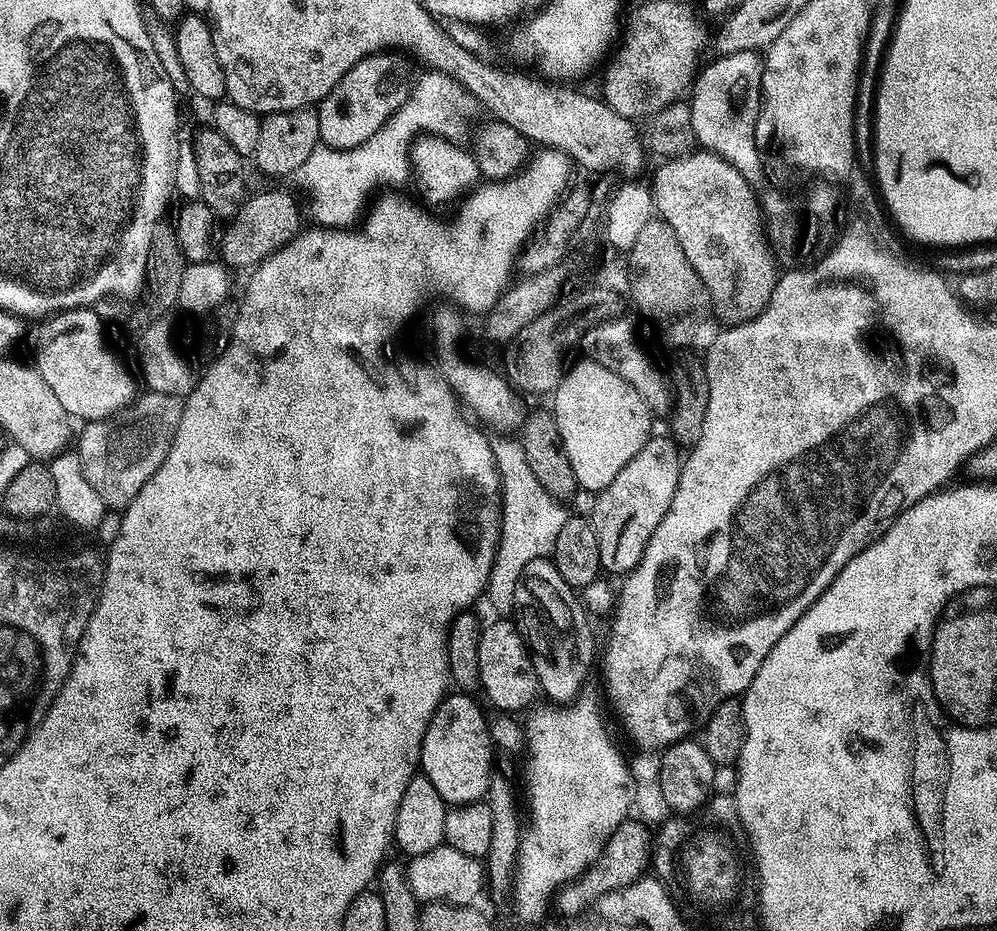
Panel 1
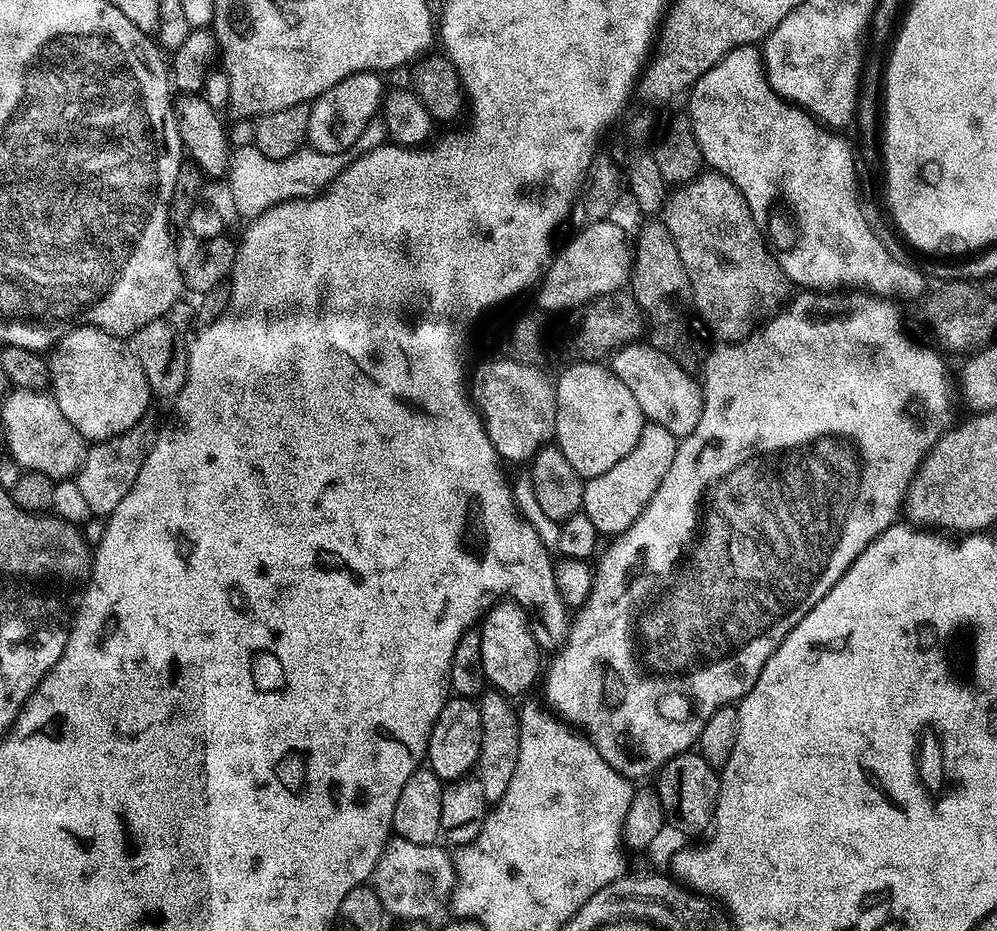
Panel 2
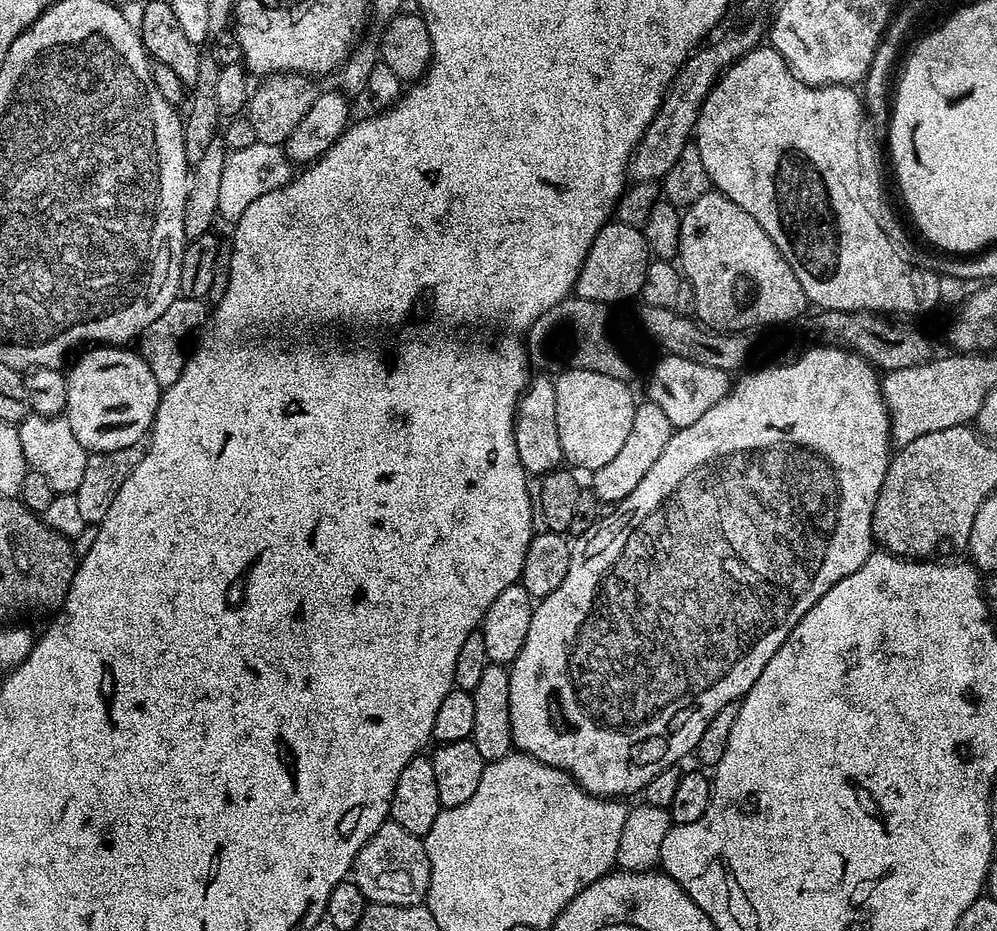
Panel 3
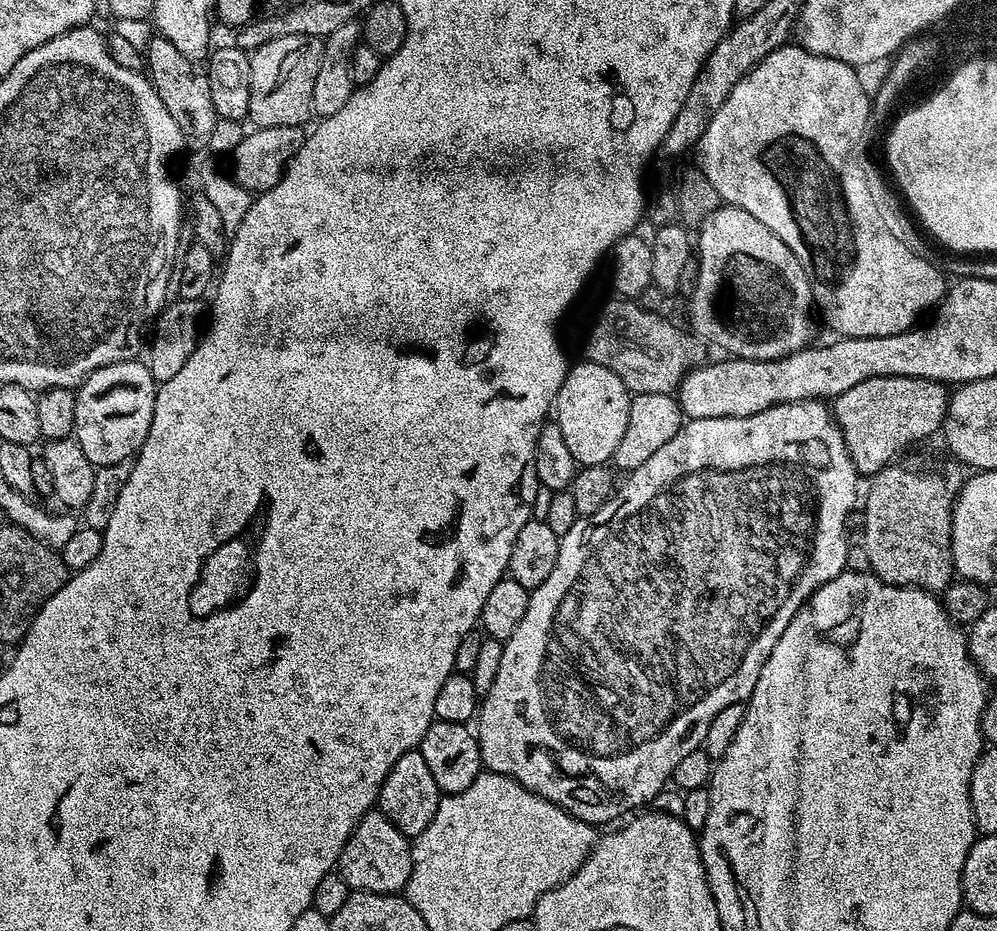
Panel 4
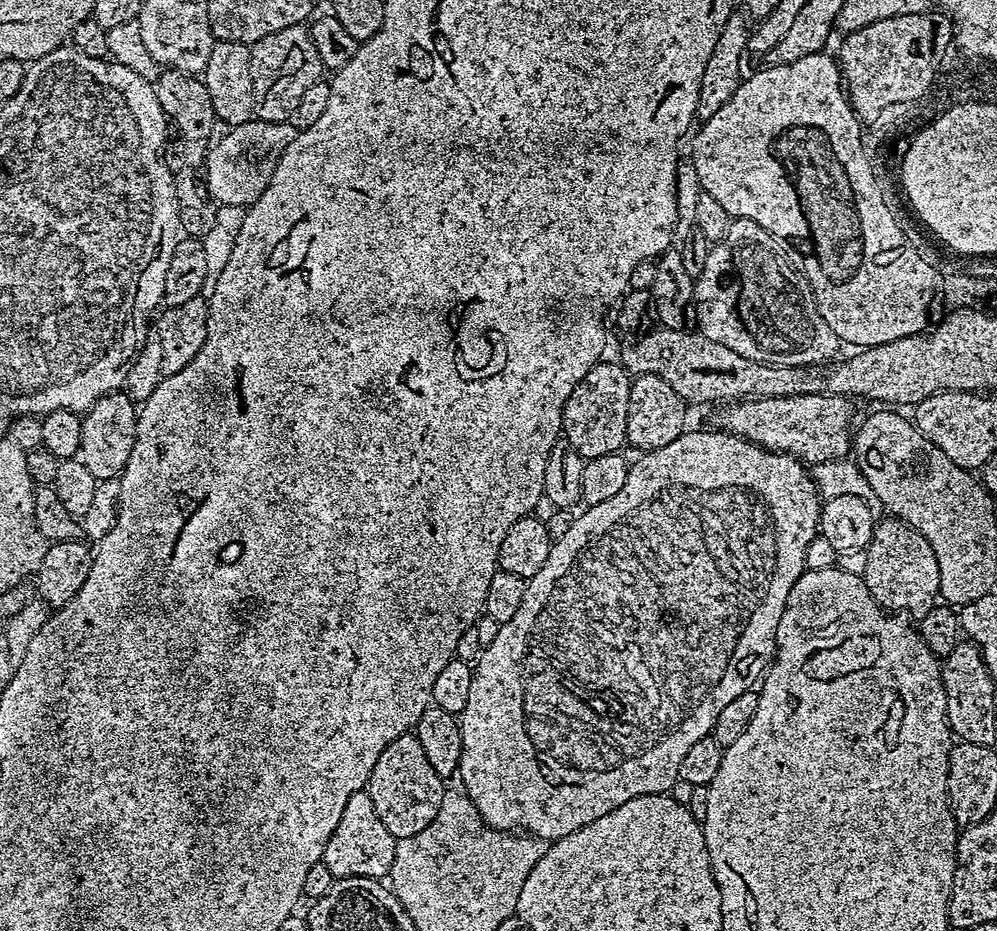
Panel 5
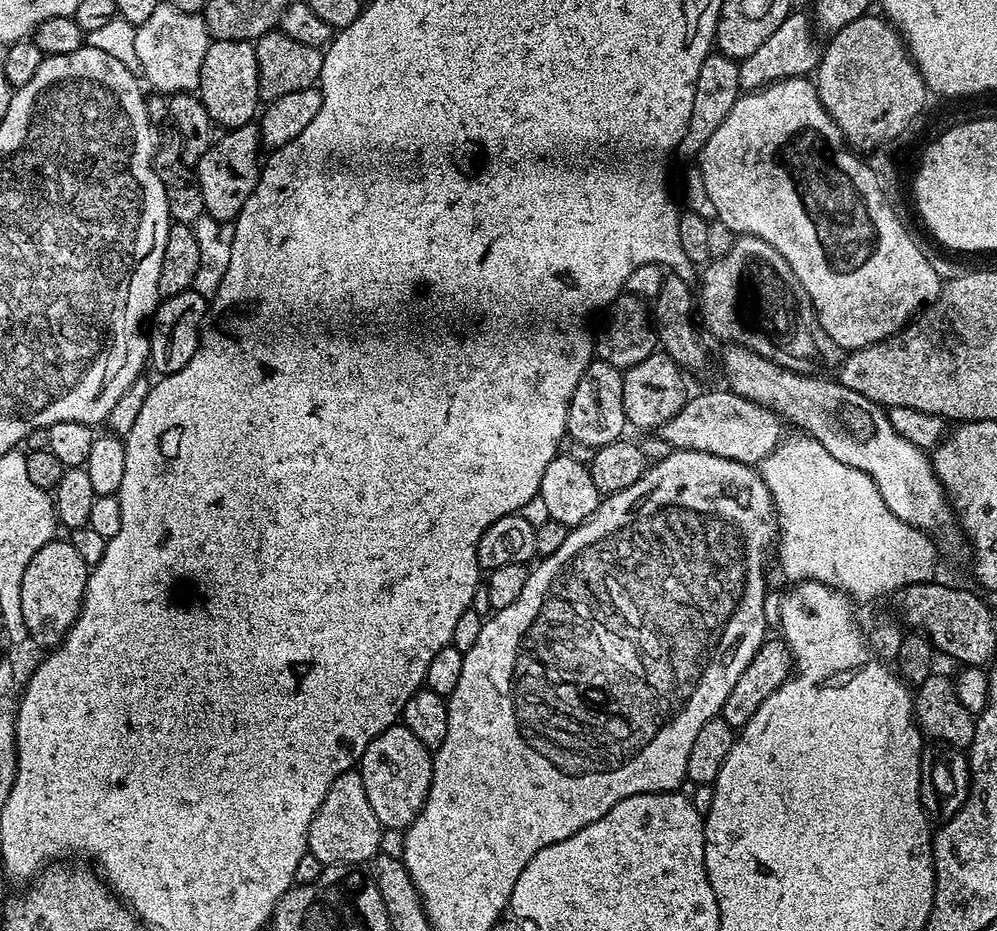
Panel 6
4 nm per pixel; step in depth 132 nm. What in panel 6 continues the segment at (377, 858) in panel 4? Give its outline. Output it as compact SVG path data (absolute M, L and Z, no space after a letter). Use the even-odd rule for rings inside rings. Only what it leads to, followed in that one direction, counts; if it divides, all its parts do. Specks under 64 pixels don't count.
M359 771L343 772L334 778L330 790L326 790L326 796L322 798L322 804L314 814L308 830L308 851L318 858L321 866L329 864L347 864L349 866L364 866L372 857L380 852L380 837L382 829L378 818L374 818L374 809L370 801L366 799L366 786L362 786L362 778Z

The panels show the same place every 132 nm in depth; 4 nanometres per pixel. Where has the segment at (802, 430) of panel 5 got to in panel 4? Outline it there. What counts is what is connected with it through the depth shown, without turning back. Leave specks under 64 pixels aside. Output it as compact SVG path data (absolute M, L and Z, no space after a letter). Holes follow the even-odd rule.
M875 376L866 378L866 382L858 382L858 386L850 386L846 394L835 397L831 401L830 411L844 436L846 450L856 463L857 473L861 477L871 478L893 463L899 457L896 456L899 452L906 451L911 444L916 444L919 440L934 435L935 432L937 435L943 429L949 399L949 385L940 384L937 380L913 376Z

